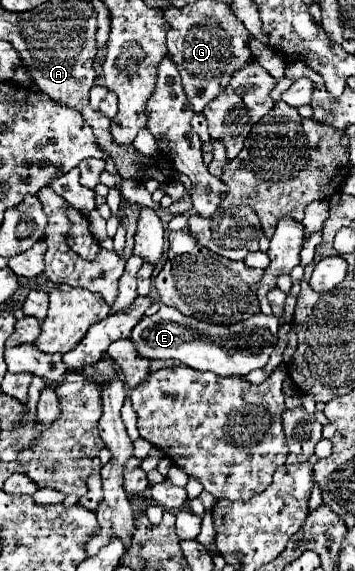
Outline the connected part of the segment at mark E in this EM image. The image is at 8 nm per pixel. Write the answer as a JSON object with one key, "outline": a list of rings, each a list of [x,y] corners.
{"outline":[[[162,305],[156,315],[152,315],[152,317],[144,315],[138,321],[138,325],[130,333],[130,341],[134,343],[136,353],[144,359],[150,359],[150,361],[180,361],[196,371],[212,371],[216,375],[248,375],[250,371],[260,369],[268,363],[272,347],[278,343],[278,337],[276,337],[278,325],[280,325],[280,317],[262,315],[262,313],[254,315],[252,319],[246,319],[244,323],[210,325],[210,323],[202,323],[192,317],[186,317],[180,311],[176,311],[174,307]]]}

